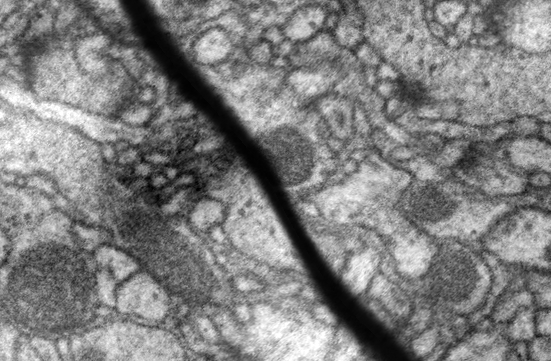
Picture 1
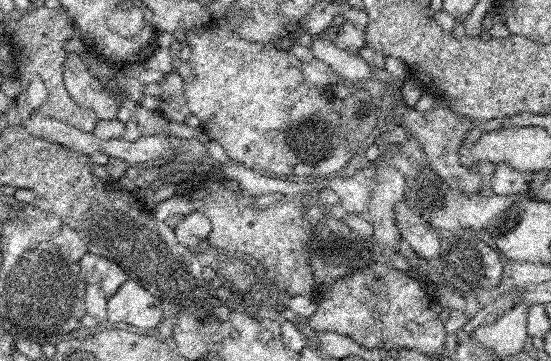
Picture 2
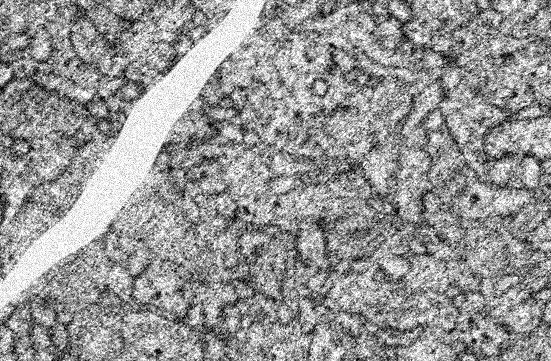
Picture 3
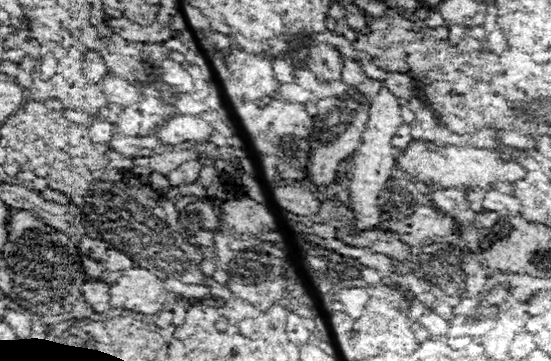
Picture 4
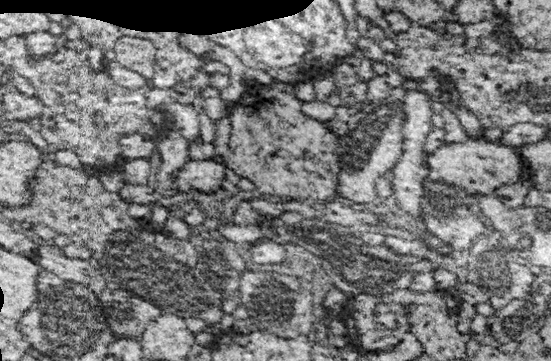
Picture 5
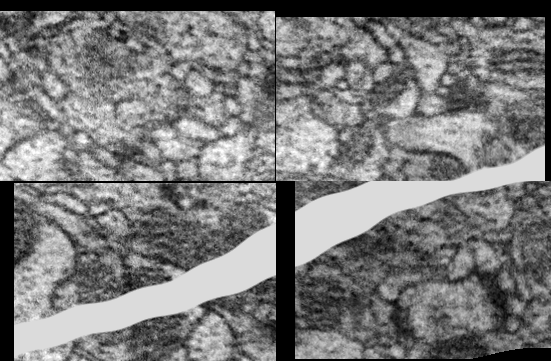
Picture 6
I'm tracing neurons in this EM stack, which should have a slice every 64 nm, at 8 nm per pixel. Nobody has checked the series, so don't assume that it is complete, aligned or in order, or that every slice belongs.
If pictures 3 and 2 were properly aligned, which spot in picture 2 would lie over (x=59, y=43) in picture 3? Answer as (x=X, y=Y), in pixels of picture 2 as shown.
(x=53, y=89)

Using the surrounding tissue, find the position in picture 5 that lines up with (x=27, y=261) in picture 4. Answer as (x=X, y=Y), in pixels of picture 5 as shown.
(x=54, y=318)

